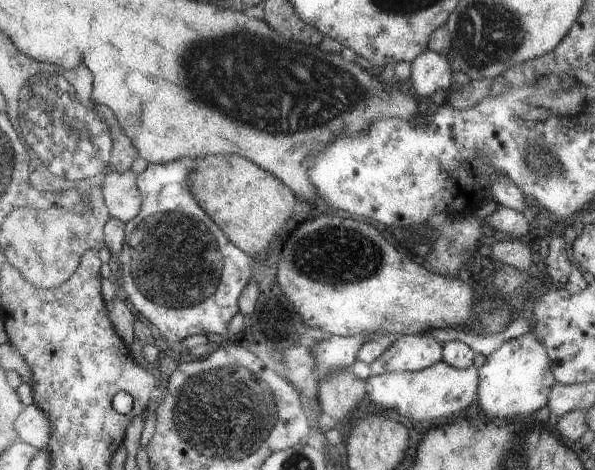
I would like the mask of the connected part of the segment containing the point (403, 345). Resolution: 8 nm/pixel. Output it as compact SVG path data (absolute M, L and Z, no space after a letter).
M402 334L369 363L371 374L416 371L442 360L442 344L433 337Z

